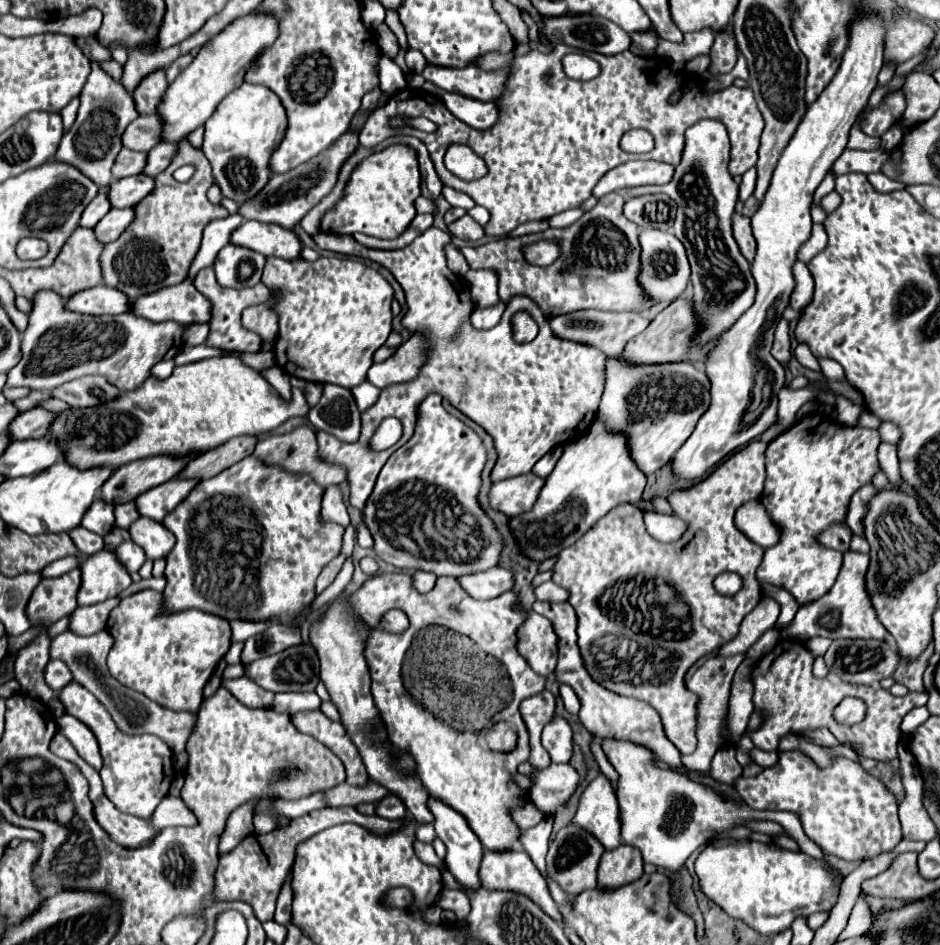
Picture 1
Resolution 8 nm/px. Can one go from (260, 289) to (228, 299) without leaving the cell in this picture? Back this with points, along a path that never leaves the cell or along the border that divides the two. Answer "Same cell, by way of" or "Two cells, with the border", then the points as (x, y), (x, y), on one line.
Same cell, by way of (260, 298)

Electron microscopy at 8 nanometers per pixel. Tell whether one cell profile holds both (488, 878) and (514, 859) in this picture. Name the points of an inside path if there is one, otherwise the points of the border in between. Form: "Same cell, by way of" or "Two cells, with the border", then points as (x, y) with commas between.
Same cell, by way of (500, 864)

